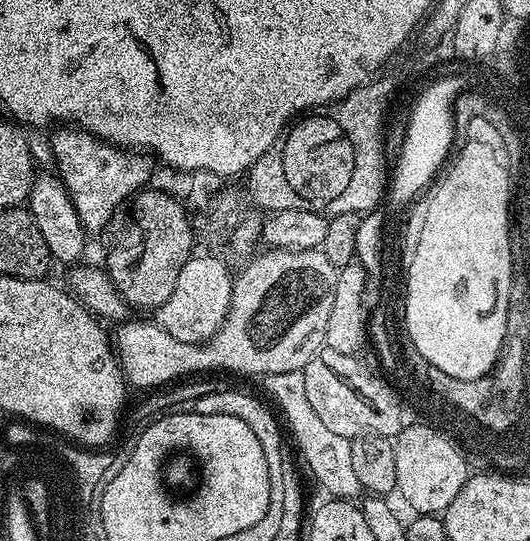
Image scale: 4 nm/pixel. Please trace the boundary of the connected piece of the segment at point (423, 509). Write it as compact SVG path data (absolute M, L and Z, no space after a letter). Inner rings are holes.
M406 425L393 441L395 451L396 492L417 515L441 515L459 495L471 476L466 455L444 432L425 425Z

